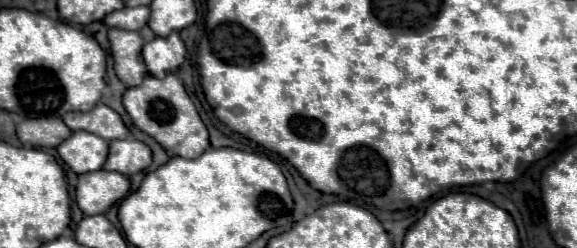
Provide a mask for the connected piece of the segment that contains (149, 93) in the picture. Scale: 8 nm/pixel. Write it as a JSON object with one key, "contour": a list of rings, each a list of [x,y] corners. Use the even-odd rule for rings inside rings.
{"contour":[[[146,75],[142,85],[126,89],[122,103],[128,115],[132,117],[134,125],[140,131],[148,133],[150,137],[154,137],[168,151],[168,155],[194,159],[194,157],[200,157],[200,153],[204,153],[206,149],[210,149],[208,129],[202,123],[180,77],[168,75],[164,79],[156,79],[152,75]]]}

